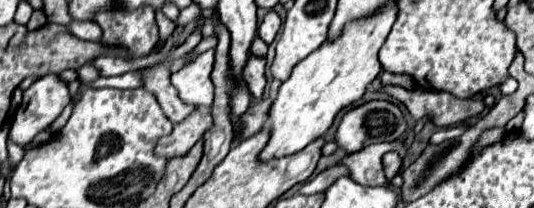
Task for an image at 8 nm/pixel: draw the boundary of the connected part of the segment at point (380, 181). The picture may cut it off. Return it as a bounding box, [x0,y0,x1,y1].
[340,142,396,186]

